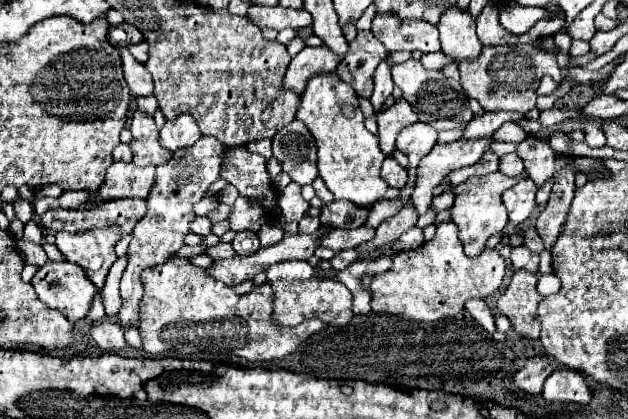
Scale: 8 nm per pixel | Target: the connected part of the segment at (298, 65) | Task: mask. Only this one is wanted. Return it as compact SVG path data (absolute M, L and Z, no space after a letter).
M325 45L321 47L303 47L303 51L291 59L287 73L283 75L283 89L293 91L295 95L303 95L307 81L315 75L333 73L339 65L335 53L331 53Z

